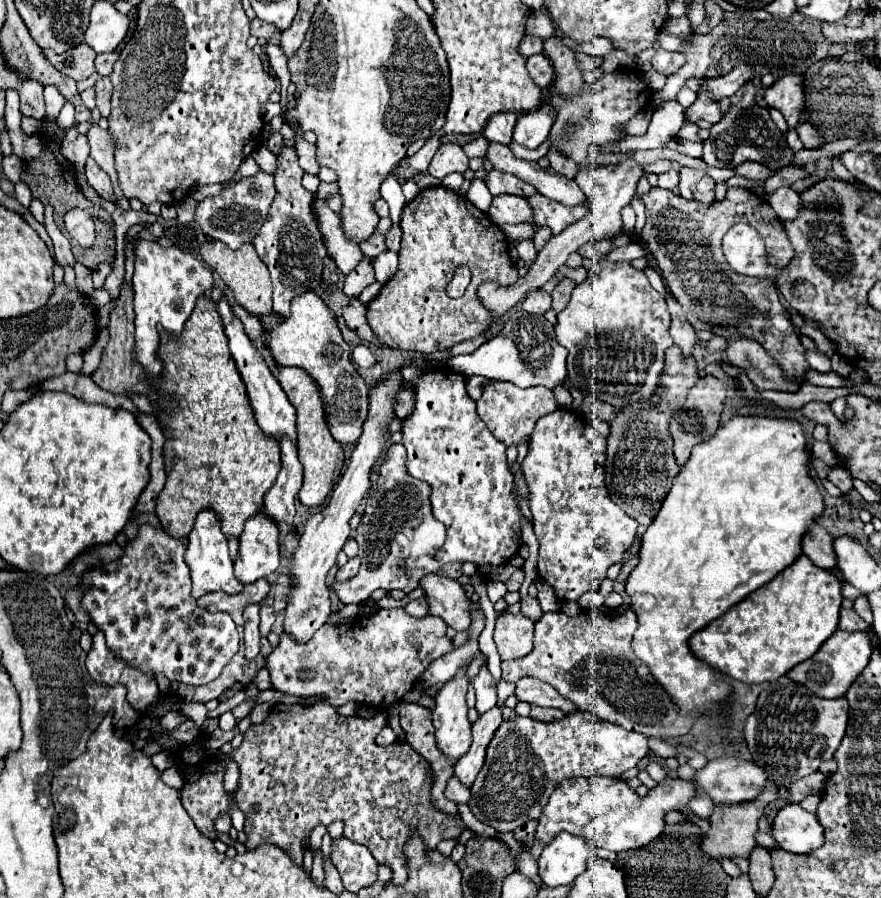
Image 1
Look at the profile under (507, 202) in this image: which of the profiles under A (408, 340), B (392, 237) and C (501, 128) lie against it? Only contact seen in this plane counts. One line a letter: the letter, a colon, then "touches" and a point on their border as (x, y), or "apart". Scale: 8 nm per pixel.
A: touches (491, 219)
B: apart
C: apart

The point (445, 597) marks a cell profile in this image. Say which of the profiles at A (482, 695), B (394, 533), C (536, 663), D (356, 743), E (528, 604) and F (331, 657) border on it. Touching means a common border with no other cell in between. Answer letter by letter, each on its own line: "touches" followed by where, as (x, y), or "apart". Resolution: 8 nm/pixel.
A: apart
B: touches (437, 574)
C: apart
D: apart
E: apart
F: touches (440, 617)

